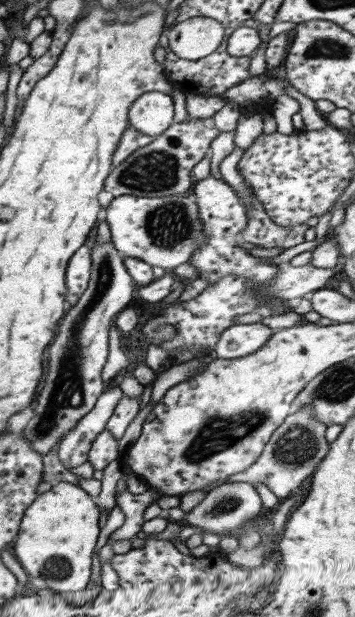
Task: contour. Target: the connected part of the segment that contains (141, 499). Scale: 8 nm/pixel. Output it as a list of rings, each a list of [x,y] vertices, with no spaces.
[[[126,488],[121,489],[117,493],[116,506],[124,514],[125,520],[121,527],[109,534],[106,544],[111,546],[111,543],[117,539],[131,539],[133,535],[137,534],[144,521],[142,517],[143,511],[156,502],[161,495],[159,492],[149,488],[136,495],[129,493]]]

